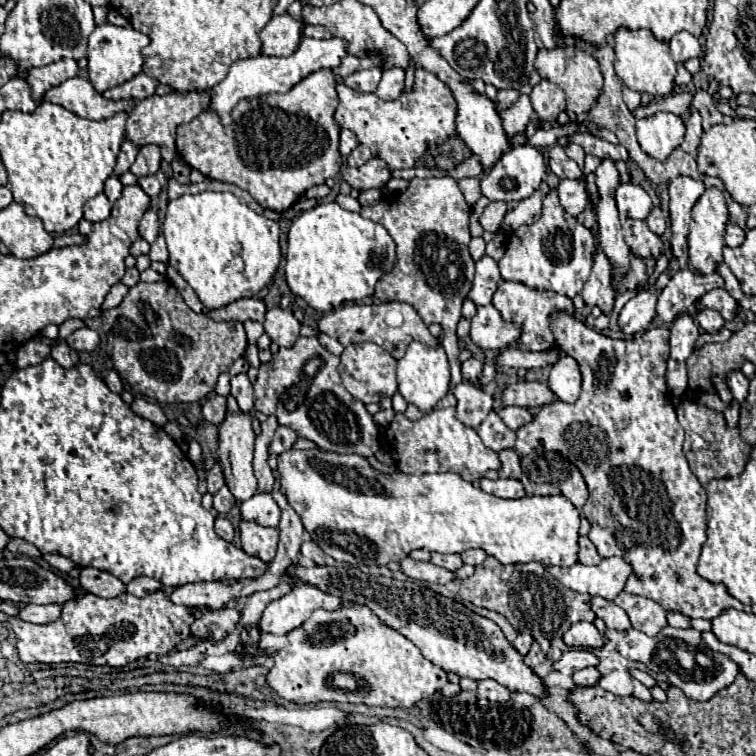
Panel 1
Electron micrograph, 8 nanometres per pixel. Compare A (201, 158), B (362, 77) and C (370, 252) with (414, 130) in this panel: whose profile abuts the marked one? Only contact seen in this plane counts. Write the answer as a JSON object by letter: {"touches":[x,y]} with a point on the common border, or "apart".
{"A":{"touches":[337,105]},"B":{"touches":[354,88]},"C":"apart"}

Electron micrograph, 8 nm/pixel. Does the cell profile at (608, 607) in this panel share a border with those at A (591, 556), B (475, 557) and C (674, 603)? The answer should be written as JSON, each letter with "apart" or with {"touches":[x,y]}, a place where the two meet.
{"A":"apart","B":"apart","C":"apart"}

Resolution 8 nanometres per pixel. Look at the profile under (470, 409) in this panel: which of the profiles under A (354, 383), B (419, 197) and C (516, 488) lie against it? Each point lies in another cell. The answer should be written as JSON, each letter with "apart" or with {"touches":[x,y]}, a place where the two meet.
{"A":"apart","B":{"touches":[454,394]},"C":"apart"}

